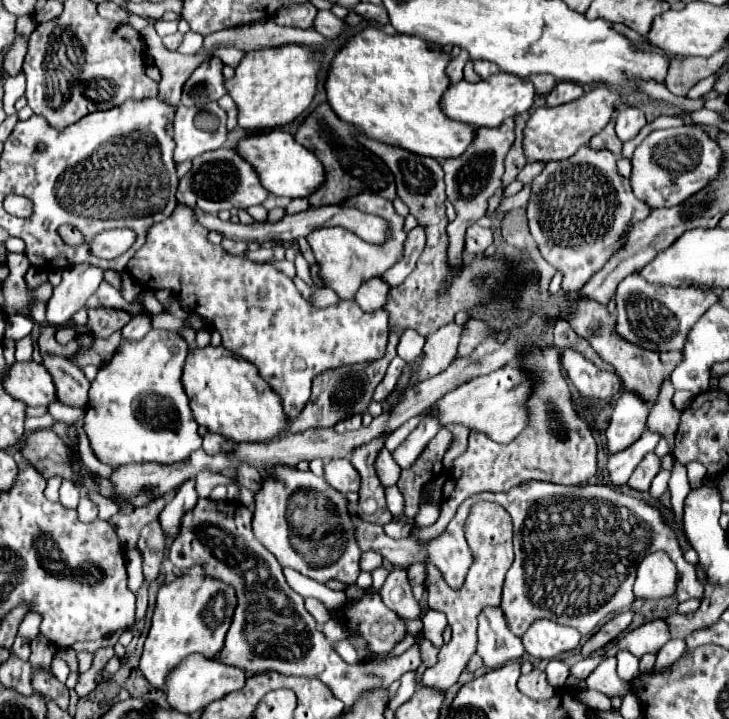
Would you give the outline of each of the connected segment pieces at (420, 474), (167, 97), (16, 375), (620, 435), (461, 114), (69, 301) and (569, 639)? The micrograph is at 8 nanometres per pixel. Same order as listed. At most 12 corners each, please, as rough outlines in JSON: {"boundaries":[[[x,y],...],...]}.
{"boundaries":[[[433,438],[411,470],[399,476],[405,516],[419,510],[423,488],[443,468],[451,438]],[[153,26],[141,30],[147,54],[161,70],[159,98],[179,106],[191,72],[211,56],[163,46]],[[17,362],[5,376],[5,390],[27,406],[57,400],[43,364]],[[621,390],[607,446],[625,450],[641,436],[651,406]],[[501,72],[443,94],[451,120],[497,128],[527,114],[535,88]],[[75,264],[47,302],[47,320],[63,324],[85,308],[103,270]],[[535,620],[523,634],[525,652],[551,660],[579,646],[579,632]]]}

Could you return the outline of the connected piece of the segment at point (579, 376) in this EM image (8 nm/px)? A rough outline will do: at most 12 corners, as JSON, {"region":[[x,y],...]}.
{"region":[[577,350],[561,366],[581,398],[607,400],[621,388],[615,372],[597,370]]}

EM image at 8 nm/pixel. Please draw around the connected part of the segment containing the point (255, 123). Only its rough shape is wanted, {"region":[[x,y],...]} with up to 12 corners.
{"region":[[301,44],[247,52],[225,80],[237,126],[293,122],[321,54]]}

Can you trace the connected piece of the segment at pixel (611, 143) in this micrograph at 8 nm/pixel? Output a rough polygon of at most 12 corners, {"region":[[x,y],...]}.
{"region":[[613,118],[599,134],[591,138],[591,148],[607,148],[621,154],[623,142],[617,138]]}

